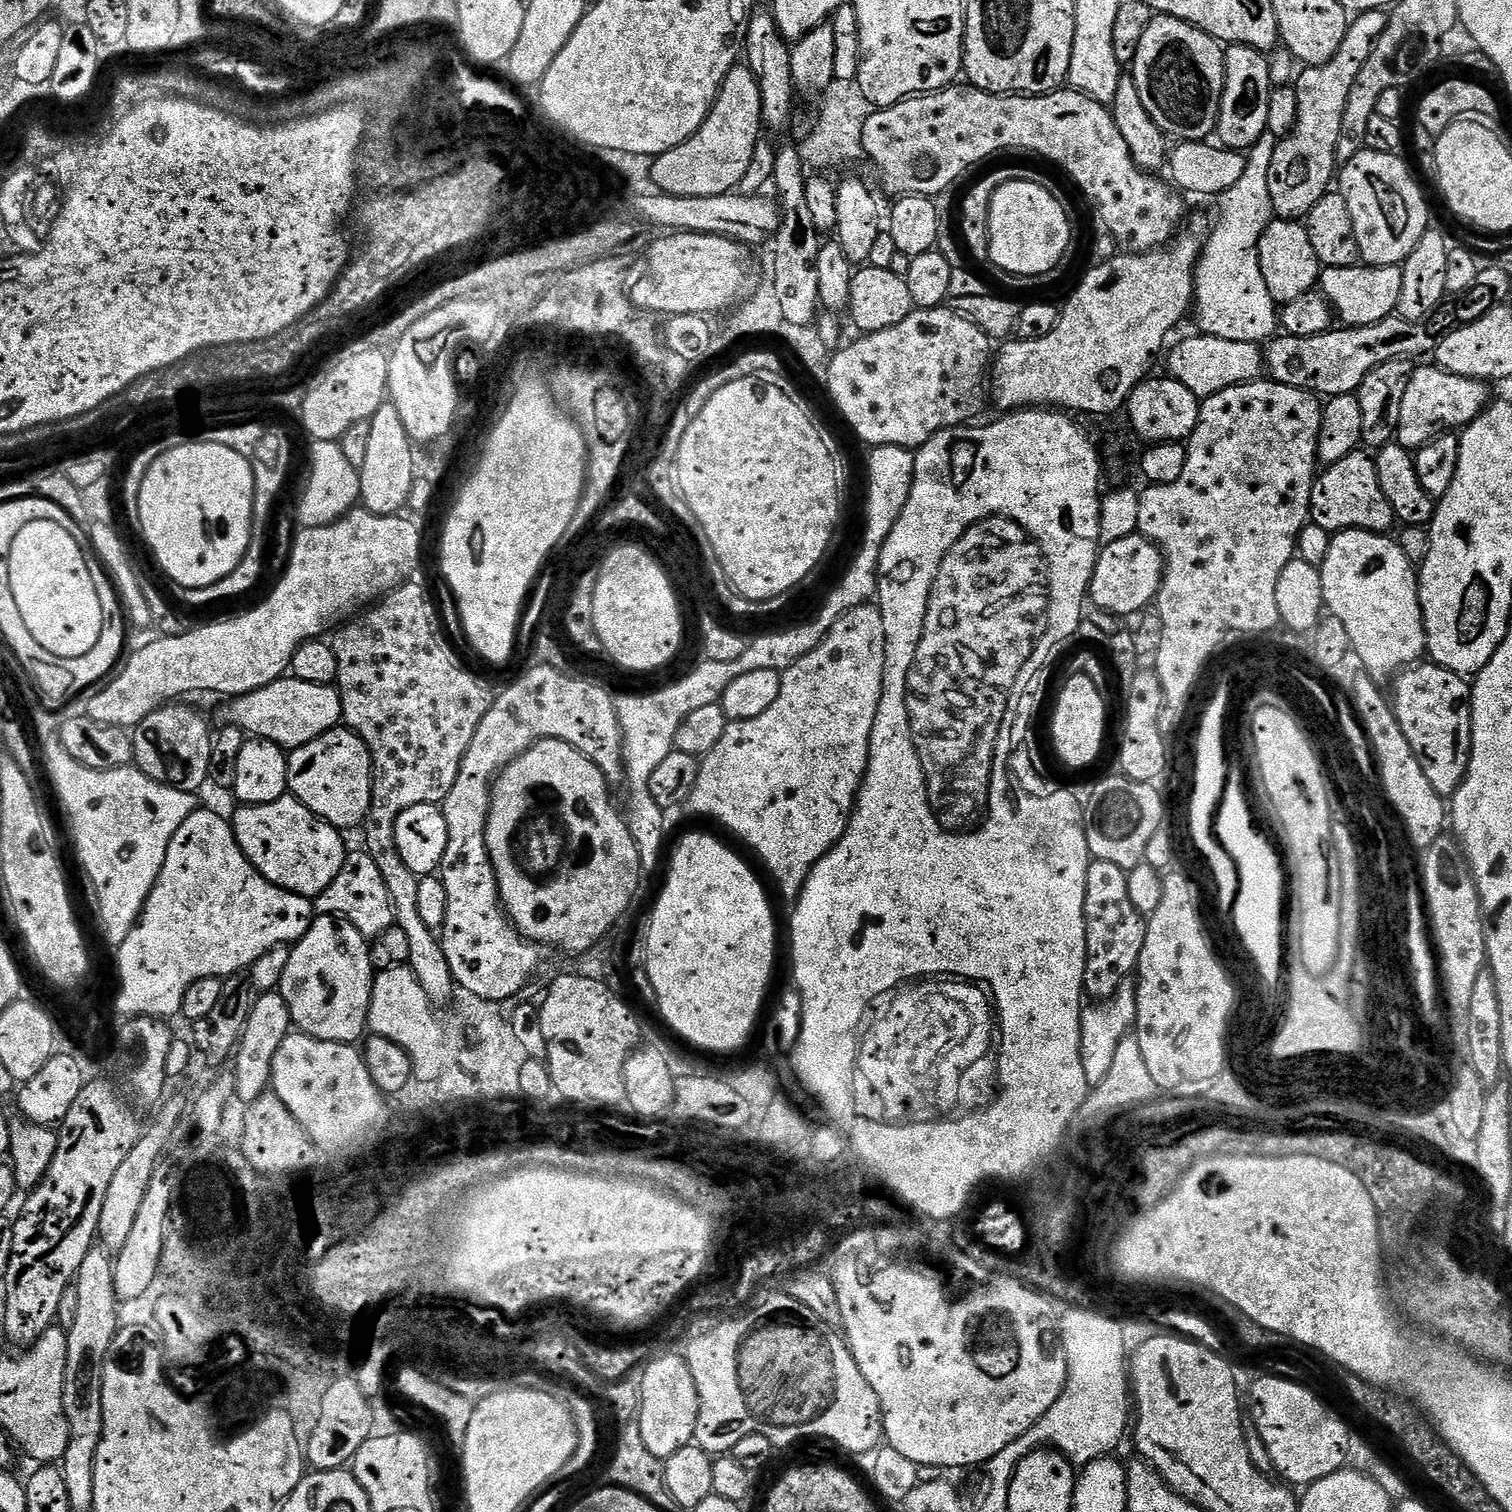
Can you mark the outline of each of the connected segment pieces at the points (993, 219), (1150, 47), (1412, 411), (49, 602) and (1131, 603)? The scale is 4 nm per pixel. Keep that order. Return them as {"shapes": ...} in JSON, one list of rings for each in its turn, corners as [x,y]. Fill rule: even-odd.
{"shapes":[[[[1011,180],[998,186],[992,196],[988,215],[988,260],[996,263],[1001,273],[1009,276],[1037,276],[1060,268],[1060,259],[1067,254],[1071,240],[1072,224],[1068,221],[1068,212],[1048,186],[1025,180]]],[[[1153,15],[1150,26],[1146,26],[1146,34],[1142,34],[1142,42],[1138,42],[1138,52],[1131,62],[1130,71],[1132,84],[1136,87],[1133,88],[1134,94],[1141,100],[1142,106],[1146,106],[1150,118],[1154,118],[1165,137],[1177,136],[1175,139],[1180,142],[1204,142],[1215,133],[1224,89],[1224,53],[1220,41],[1207,36],[1193,24],[1187,24],[1173,16]]],[[[1439,366],[1431,367],[1417,367],[1408,379],[1406,394],[1400,396],[1394,440],[1409,450],[1422,448],[1438,436],[1467,428],[1490,403],[1489,385],[1485,381],[1450,374]]],[[[30,522],[30,526],[22,526],[22,530],[18,530],[14,546],[10,546],[8,577],[18,614],[22,614],[26,630],[34,634],[34,642],[58,658],[82,658],[82,654],[90,654],[98,642],[98,634],[102,634],[104,602],[91,570],[85,549],[80,548],[78,542],[70,538],[67,527],[58,522]]],[[[1136,534],[1131,539],[1105,544],[1096,558],[1096,568],[1092,571],[1091,607],[1122,617],[1134,611],[1143,612],[1156,599],[1161,575],[1162,552],[1151,540]]]]}

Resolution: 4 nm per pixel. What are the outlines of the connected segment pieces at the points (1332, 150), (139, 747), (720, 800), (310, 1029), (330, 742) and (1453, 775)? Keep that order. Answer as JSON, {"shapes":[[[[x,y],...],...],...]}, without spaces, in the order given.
{"shapes":[[[[1384,10],[1361,12],[1349,23],[1346,38],[1338,46],[1338,54],[1325,64],[1305,67],[1295,77],[1294,87],[1298,114],[1290,134],[1277,143],[1269,168],[1270,201],[1275,215],[1281,220],[1303,221],[1308,211],[1333,187],[1338,172],[1336,143],[1338,130],[1342,130],[1342,110],[1354,78],[1366,66],[1376,39],[1386,30],[1389,13]]],[[[172,702],[155,712],[151,712],[144,721],[131,729],[130,735],[135,767],[139,768],[142,774],[146,774],[154,782],[193,794],[199,793],[199,788],[203,784],[209,783],[210,750],[212,749],[214,732],[213,729],[208,729],[207,722],[194,709],[187,708],[184,702]]],[[[869,602],[850,610],[832,627],[823,642],[813,652],[798,658],[798,662],[794,662],[790,667],[784,669],[780,677],[778,699],[770,705],[770,710],[758,714],[758,718],[731,721],[726,734],[722,734],[722,742],[718,742],[718,746],[714,746],[714,750],[710,750],[708,755],[700,760],[698,782],[690,794],[687,807],[693,808],[700,816],[709,816],[710,819],[717,820],[722,827],[729,828],[738,839],[745,840],[760,855],[761,862],[772,871],[772,876],[776,879],[781,894],[789,902],[795,901],[799,897],[808,880],[808,875],[812,873],[813,866],[843,838],[844,832],[848,828],[848,822],[852,818],[856,807],[856,794],[864,779],[864,771],[868,769],[868,743],[874,730],[874,718],[878,714],[878,702],[884,696],[885,654],[886,630],[879,607],[875,603]]],[[[317,915],[312,929],[291,945],[290,962],[286,962],[286,974],[282,974],[278,991],[299,1031],[339,1044],[356,1044],[364,1032],[366,1036],[374,979],[368,944],[348,920]]],[[[347,726],[331,728],[326,734],[322,734],[317,740],[306,742],[306,746],[291,749],[288,757],[288,792],[301,800],[313,814],[325,820],[327,824],[347,830],[347,828],[359,829],[364,819],[368,816],[370,802],[372,801],[372,755],[370,750],[358,738],[356,733]]],[[[1420,662],[1395,677],[1396,693],[1390,703],[1410,742],[1410,750],[1422,766],[1430,786],[1445,798],[1452,797],[1464,780],[1472,753],[1472,690],[1459,672],[1451,672],[1441,664]]]]}

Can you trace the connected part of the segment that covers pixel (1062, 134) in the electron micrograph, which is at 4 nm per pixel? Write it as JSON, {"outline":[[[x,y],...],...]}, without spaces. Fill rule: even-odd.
{"outline":[[[960,83],[941,88],[938,92],[909,96],[888,108],[873,111],[866,118],[865,129],[862,130],[863,155],[868,160],[872,159],[886,195],[891,198],[909,194],[939,197],[939,192],[946,191],[967,168],[982,163],[987,156],[1004,152],[1007,148],[1025,148],[1057,164],[1084,191],[1085,198],[1096,207],[1100,228],[1112,236],[1117,249],[1128,254],[1143,254],[1163,248],[1176,235],[1181,227],[1180,219],[1184,216],[1181,193],[1171,183],[1163,184],[1159,175],[1145,172],[1136,165],[1109,105],[1094,102],[1094,98],[1075,90],[1057,90],[1042,96],[997,94]],[[923,160],[932,164],[933,172],[929,176],[920,165]]]}

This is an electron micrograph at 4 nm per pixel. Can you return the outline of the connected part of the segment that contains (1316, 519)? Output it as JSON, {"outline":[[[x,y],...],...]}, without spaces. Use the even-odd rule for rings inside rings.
{"outline":[[[1367,451],[1351,452],[1346,458],[1327,465],[1317,475],[1312,485],[1311,523],[1322,526],[1330,534],[1360,528],[1364,532],[1391,533],[1392,524],[1397,523],[1386,494],[1378,482],[1375,459]]]}

